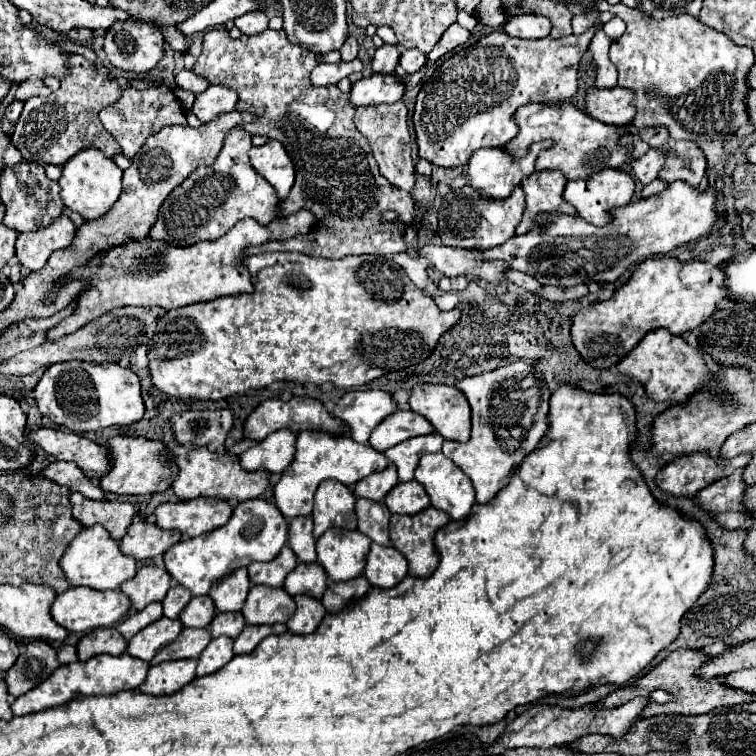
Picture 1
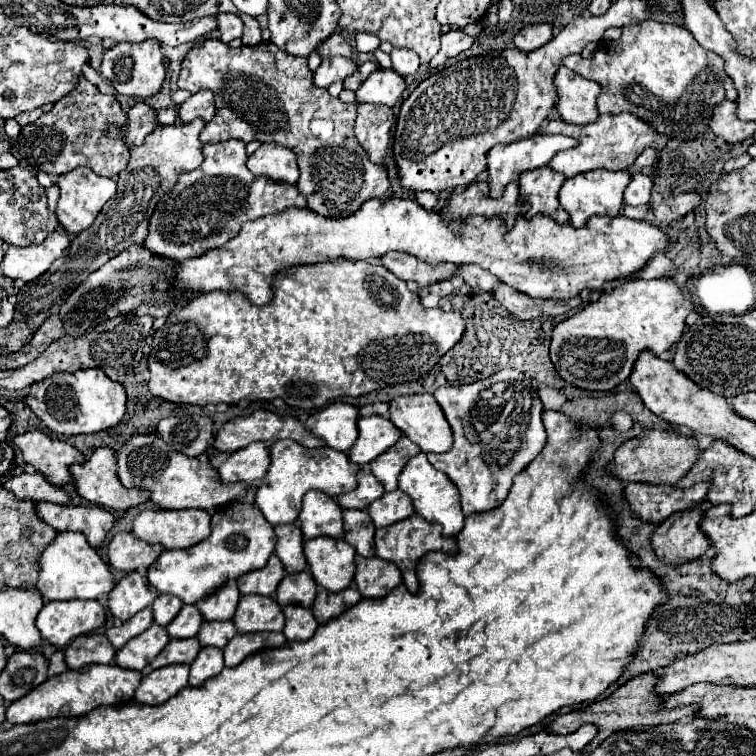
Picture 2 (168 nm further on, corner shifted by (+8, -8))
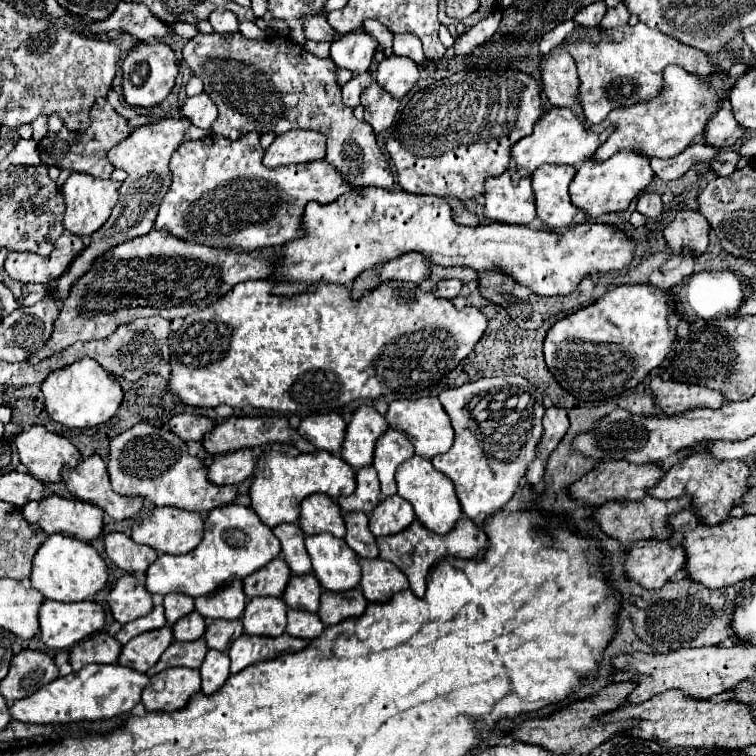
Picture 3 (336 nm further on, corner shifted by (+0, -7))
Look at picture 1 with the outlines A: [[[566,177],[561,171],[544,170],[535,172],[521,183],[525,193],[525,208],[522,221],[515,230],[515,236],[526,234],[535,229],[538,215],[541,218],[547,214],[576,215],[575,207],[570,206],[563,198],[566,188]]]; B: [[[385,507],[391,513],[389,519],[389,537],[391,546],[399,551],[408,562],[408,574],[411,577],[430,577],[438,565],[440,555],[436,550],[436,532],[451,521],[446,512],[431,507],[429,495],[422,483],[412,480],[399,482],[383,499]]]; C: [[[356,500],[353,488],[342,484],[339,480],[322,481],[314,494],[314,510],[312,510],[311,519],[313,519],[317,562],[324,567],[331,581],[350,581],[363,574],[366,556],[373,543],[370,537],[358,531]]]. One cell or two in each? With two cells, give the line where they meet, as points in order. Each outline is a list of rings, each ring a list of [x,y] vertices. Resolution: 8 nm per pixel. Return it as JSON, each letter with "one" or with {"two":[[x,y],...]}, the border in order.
{"A":"one","B":{"two":[[430,507],[423,508],[413,514],[391,514]]},"C":{"two":[[357,528],[349,529],[332,526],[315,540]]}}

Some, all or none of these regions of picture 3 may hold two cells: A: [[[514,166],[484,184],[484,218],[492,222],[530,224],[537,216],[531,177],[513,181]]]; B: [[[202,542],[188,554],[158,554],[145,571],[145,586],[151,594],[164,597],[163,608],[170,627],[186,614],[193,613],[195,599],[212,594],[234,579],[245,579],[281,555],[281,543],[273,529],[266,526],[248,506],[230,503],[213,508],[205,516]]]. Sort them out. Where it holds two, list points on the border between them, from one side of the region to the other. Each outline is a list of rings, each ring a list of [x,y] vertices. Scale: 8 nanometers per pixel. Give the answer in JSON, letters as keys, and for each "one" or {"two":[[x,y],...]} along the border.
{"A":"one","B":{"two":[[163,596],[166,593],[179,592],[186,593],[195,598]]}}

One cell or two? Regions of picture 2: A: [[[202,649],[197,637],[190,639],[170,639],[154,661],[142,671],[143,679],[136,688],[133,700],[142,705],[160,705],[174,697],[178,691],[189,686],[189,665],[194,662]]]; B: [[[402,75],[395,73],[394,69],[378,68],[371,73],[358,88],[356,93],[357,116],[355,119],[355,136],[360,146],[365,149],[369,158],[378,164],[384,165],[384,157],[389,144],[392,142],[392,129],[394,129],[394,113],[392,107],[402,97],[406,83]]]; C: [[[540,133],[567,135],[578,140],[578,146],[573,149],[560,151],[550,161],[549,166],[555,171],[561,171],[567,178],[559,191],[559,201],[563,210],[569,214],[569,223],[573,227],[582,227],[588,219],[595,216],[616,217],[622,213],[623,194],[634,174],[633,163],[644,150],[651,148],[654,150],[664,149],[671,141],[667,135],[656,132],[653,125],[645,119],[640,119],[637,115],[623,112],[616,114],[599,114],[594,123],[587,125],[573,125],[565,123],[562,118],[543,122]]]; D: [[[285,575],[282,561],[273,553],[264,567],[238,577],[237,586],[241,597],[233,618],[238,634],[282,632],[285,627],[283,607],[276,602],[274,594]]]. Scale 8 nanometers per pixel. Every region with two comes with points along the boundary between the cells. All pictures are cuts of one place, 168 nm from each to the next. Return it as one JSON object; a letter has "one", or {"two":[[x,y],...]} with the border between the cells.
{"A":{"two":[[188,665],[185,663],[166,664],[143,676]]},"B":{"two":[[357,103],[385,104],[391,108]]},"C":{"two":[[631,168],[626,167],[616,170],[594,168],[567,178]]},"D":{"two":[[273,595],[251,593],[241,596]]}}

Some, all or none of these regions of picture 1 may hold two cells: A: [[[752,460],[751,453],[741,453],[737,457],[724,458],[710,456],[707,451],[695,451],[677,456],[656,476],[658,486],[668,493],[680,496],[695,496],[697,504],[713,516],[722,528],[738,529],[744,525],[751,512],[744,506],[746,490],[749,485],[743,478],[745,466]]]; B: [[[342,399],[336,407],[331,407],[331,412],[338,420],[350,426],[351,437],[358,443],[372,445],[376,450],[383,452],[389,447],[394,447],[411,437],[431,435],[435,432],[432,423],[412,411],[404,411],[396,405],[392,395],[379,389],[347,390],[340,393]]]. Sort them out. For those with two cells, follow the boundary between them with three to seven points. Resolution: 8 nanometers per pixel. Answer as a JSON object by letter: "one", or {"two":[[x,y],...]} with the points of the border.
{"A":{"two":[[744,467],[737,468],[730,474],[714,480],[695,496]]},"B":{"two":[[400,409],[384,418],[371,431],[368,439],[369,443]]}}

